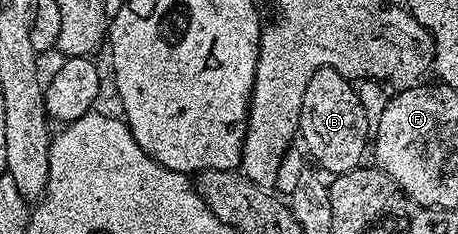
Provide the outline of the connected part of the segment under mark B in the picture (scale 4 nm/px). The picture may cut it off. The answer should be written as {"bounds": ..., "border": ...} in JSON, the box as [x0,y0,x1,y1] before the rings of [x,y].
{"bounds":[299,72,369,175],"border":[[[315,72],[308,83],[306,96],[309,103],[304,104],[299,119],[301,141],[303,137],[312,159],[316,161],[314,164],[324,174],[330,175],[334,170],[348,169],[348,166],[362,162],[363,152],[366,149],[368,152],[369,126],[364,120],[361,124],[355,125],[355,109],[362,109],[361,99],[355,101],[358,95],[351,97],[351,92],[355,89],[356,86],[346,77],[340,74],[335,77],[331,72]]]}

